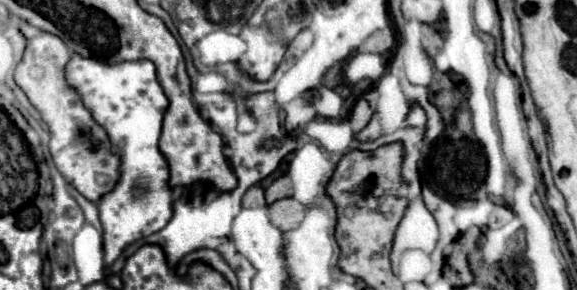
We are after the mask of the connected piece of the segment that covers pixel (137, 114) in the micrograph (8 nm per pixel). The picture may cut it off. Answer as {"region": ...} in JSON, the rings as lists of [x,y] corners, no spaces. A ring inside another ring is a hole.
{"region":[[[75,55],[67,65],[67,79],[69,79],[69,85],[73,85],[79,91],[79,95],[83,97],[83,103],[93,111],[93,119],[97,119],[97,123],[107,127],[111,143],[113,143],[113,151],[117,151],[121,155],[121,181],[99,203],[99,217],[101,217],[101,225],[103,225],[103,249],[105,249],[105,261],[107,261],[107,269],[109,269],[127,245],[159,231],[169,221],[169,215],[171,215],[169,167],[157,147],[159,135],[161,135],[163,113],[165,113],[169,101],[167,101],[161,85],[157,83],[155,65],[149,61],[109,65],[109,63],[103,63],[97,59],[81,59],[79,55]]]}

